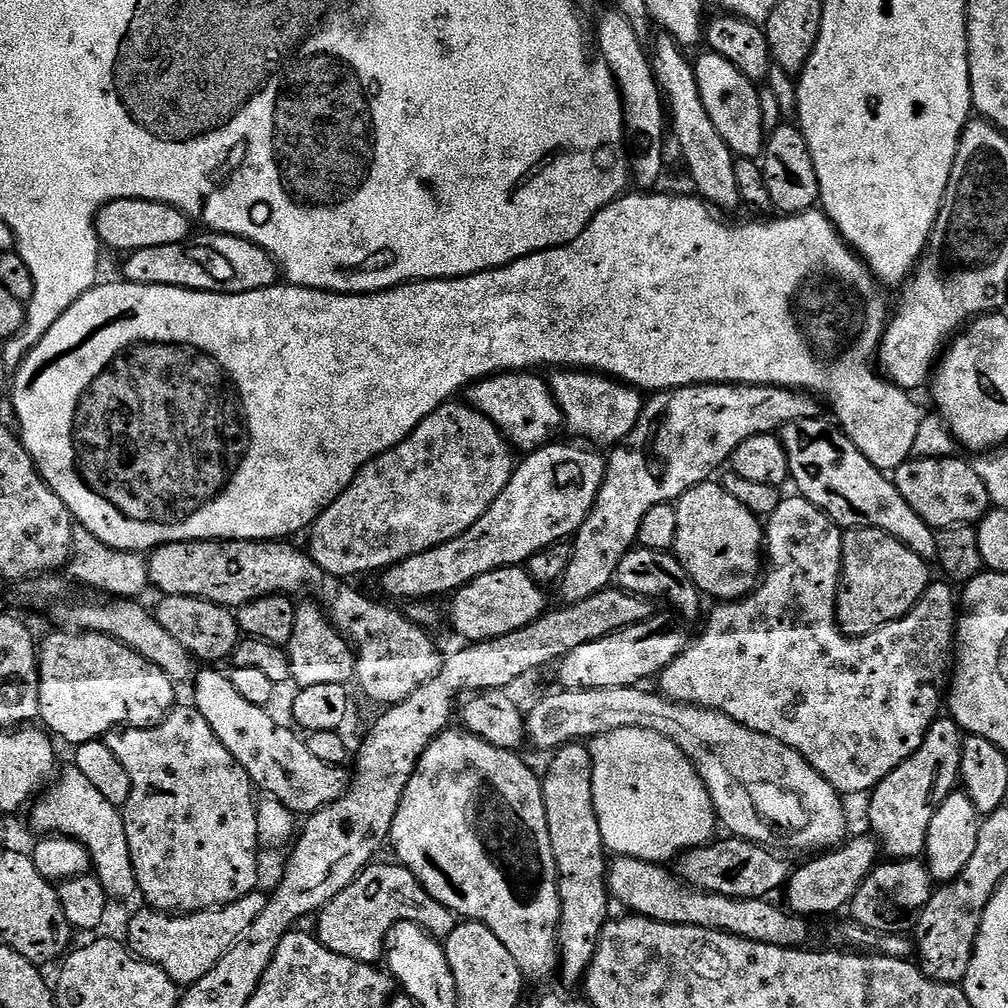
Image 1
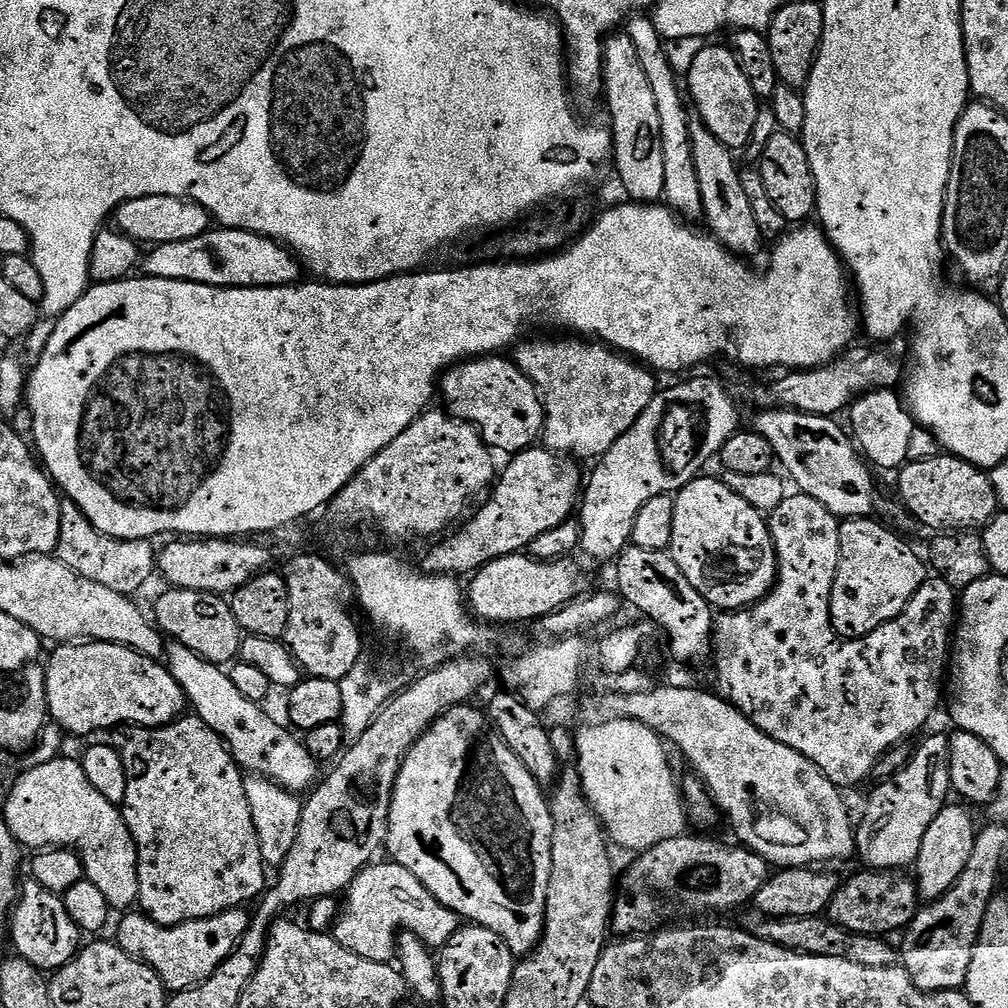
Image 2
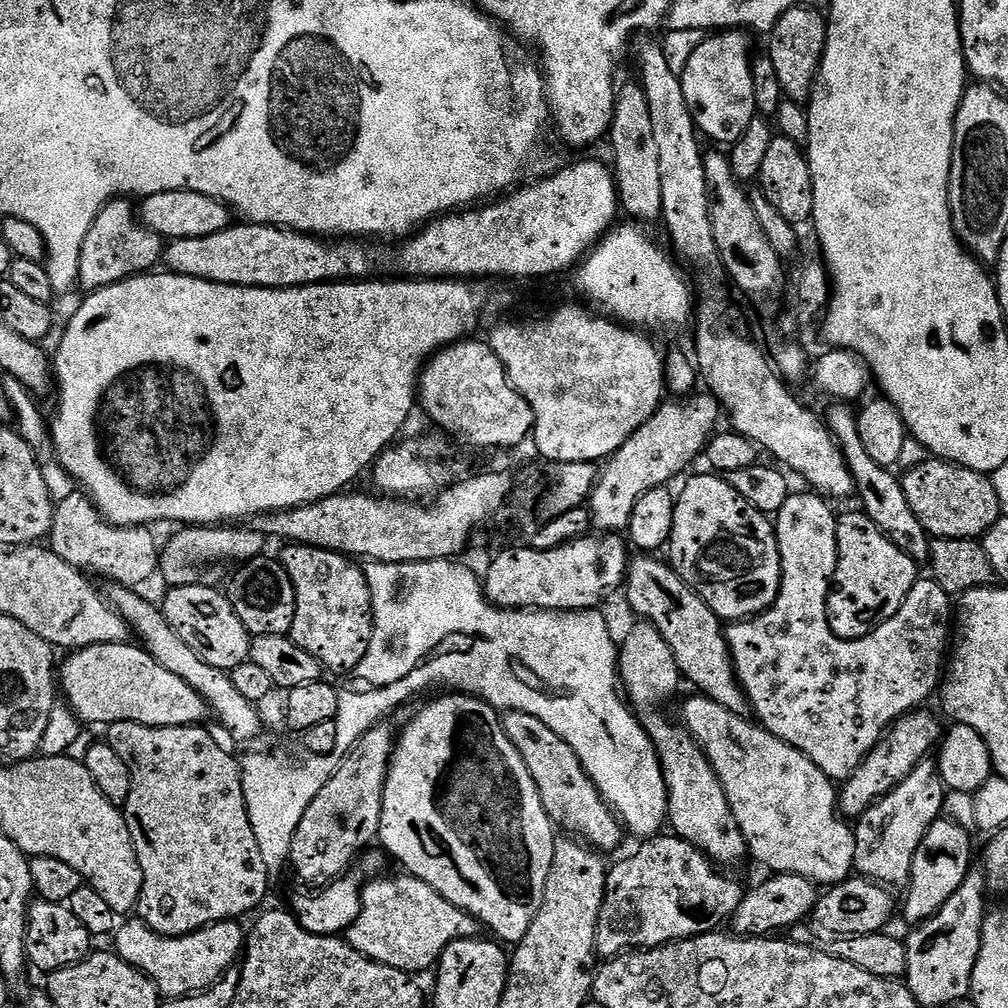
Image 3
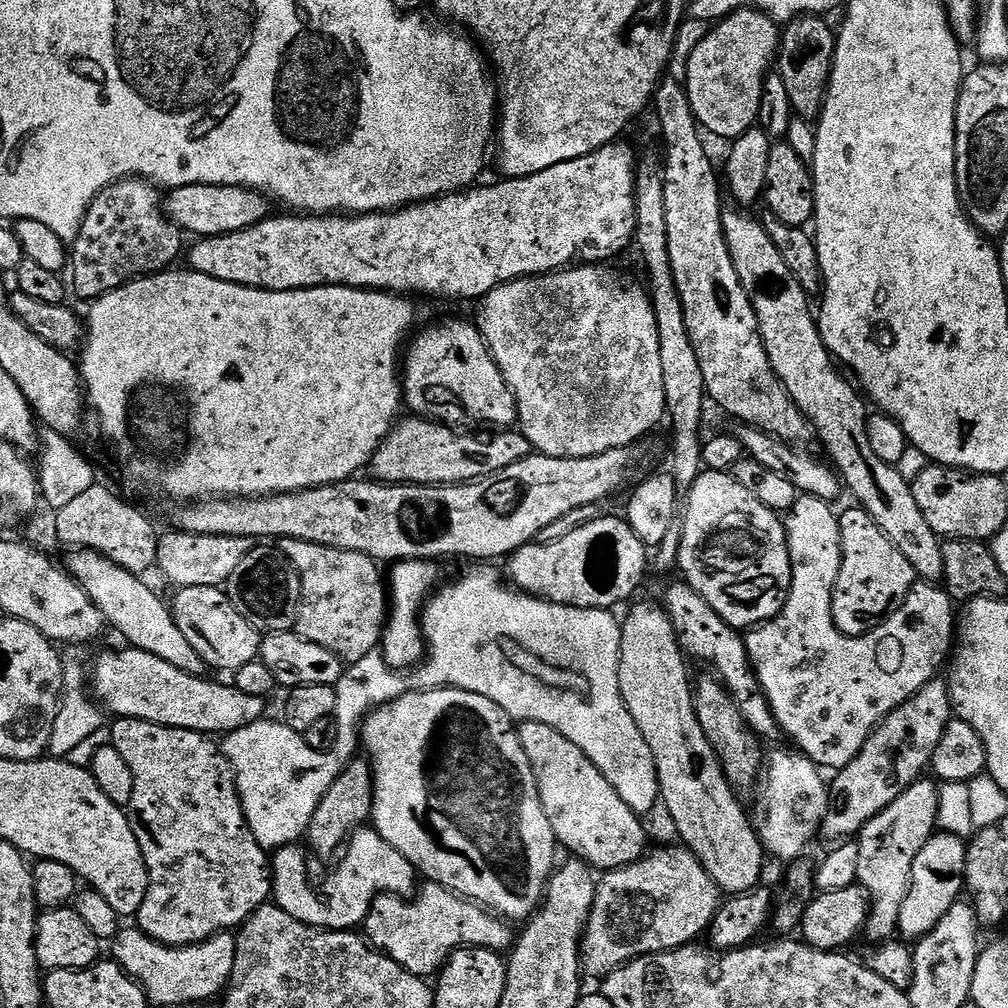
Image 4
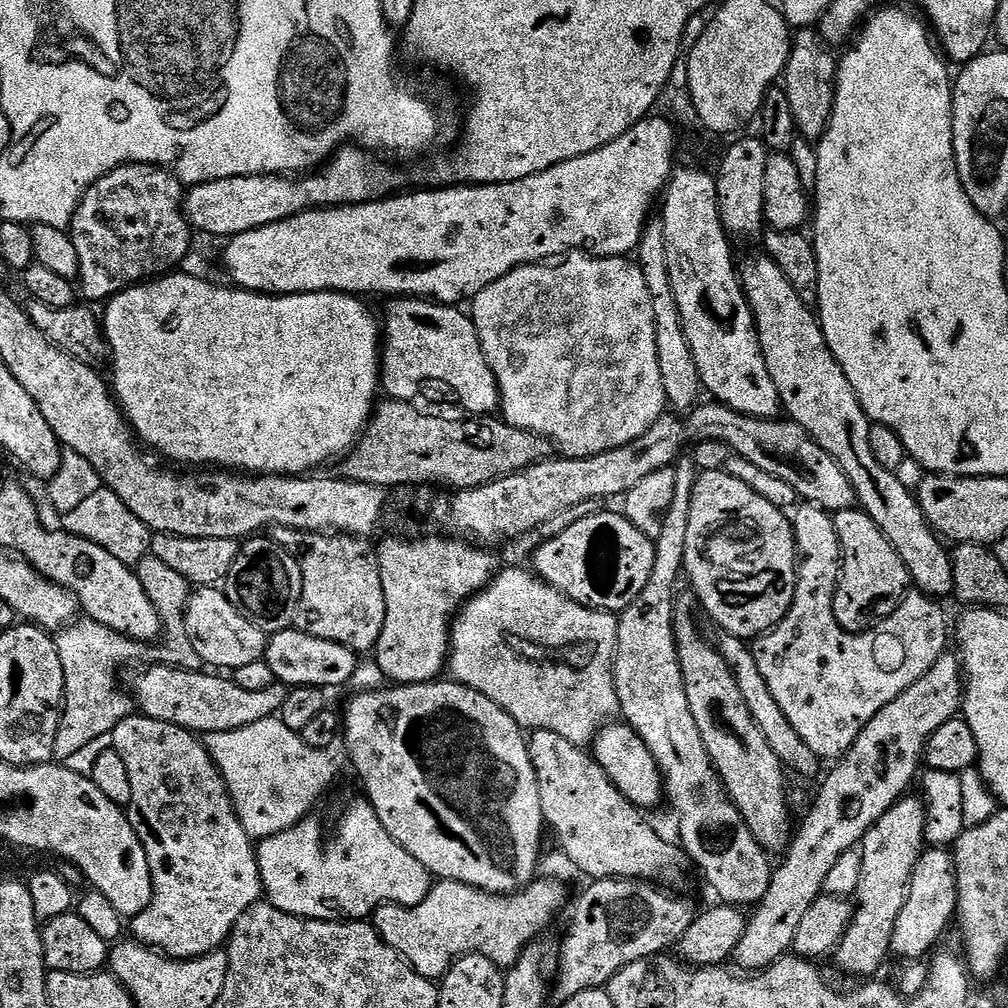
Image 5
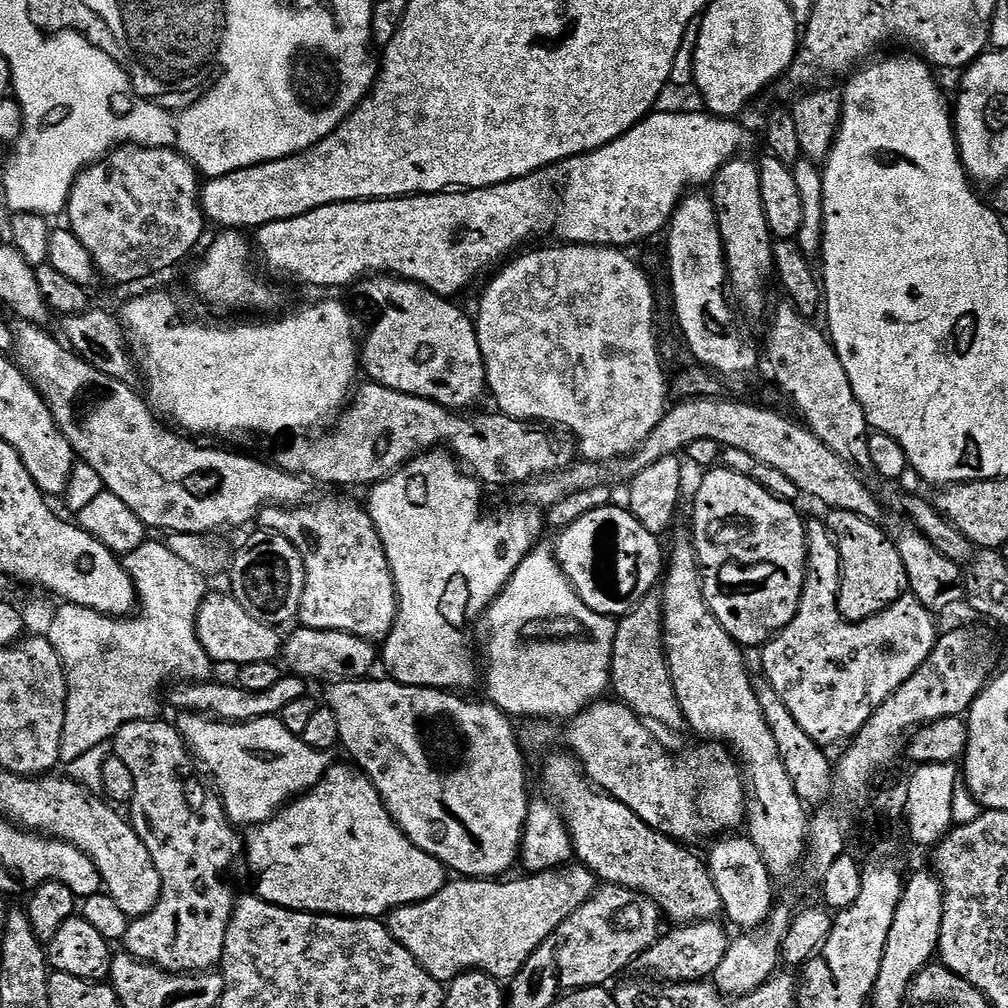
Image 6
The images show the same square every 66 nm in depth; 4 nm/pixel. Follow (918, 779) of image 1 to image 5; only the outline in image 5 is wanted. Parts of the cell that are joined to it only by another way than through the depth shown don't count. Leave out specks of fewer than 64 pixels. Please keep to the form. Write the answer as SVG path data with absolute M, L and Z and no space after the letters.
M905 795L864 835L858 851L862 858L862 879L858 881L858 890L854 897L855 911L852 913L852 925L846 930L842 942L836 947L834 960L840 963L844 972L856 978L872 978L876 971L890 960L894 922L906 906L906 894L912 877L912 867L920 860L926 850L924 827L926 814L924 802L919 795Z

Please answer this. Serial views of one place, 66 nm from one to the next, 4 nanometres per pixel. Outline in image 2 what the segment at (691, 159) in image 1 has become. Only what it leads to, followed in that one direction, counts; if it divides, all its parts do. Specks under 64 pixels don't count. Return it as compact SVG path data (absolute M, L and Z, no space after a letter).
M698 118L689 119L692 157L698 169L698 182L702 186L703 219L708 220L707 231L715 236L716 241L727 248L733 256L749 258L756 256L764 248L764 236L758 218L754 218L754 206L746 198L740 177L741 165L736 165L733 149L727 148Z

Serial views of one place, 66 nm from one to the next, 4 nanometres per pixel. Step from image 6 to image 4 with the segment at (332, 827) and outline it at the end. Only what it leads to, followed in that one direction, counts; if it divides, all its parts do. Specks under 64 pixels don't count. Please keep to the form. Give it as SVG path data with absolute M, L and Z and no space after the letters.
M361 826L352 833L343 849L344 857L336 873L317 892L308 885L308 864L304 861L305 849L301 848L296 844L287 844L284 848L275 849L270 860L272 890L276 907L311 928L330 932L359 929L370 906L379 896L408 898L417 891L416 867L402 854L398 854L398 850L394 850L394 846L390 846L390 842L386 842L386 838L382 838L382 834L378 834L371 826Z

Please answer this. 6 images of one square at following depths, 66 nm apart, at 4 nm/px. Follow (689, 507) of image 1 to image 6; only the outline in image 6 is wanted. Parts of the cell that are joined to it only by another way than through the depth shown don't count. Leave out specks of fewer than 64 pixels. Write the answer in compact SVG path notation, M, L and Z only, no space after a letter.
M723 466L713 467L711 470L705 471L701 476L704 477L701 478L700 485L696 488L696 501L692 504L692 529L690 529L690 535L692 541L696 544L696 553L700 559L700 567L704 574L704 597L710 606L710 610L718 618L718 622L722 622L724 629L731 634L732 639L737 644L741 646L747 646L747 644L763 646L792 621L800 605L806 573L809 571L808 529L805 517L800 517L800 512L795 508L797 506L795 503L770 494L770 490L766 490L758 482L754 482L742 474L734 474Z

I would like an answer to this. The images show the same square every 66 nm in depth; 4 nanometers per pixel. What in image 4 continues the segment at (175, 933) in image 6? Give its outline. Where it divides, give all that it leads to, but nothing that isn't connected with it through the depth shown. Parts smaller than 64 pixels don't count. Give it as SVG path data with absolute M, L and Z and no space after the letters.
M127 718L117 719L115 723L116 725L112 728L113 745L104 744L93 754L90 771L94 782L98 782L98 790L102 790L102 794L106 794L106 798L110 798L110 802L114 802L114 806L127 809L128 821L134 830L134 838L138 838L138 846L142 846L142 858L146 862L148 871L148 893L146 902L142 902L138 914L134 917L135 923L147 936L163 944L169 944L171 948L181 948L187 944L200 944L220 932L239 929L248 917L256 913L262 905L269 903L270 897L273 895L272 870L269 853L262 846L258 846L258 842L246 822L246 814L242 810L242 802L236 789L236 775L230 762L225 758L221 745L217 741L215 744L212 741L215 739L211 735L194 730L182 730L145 720L129 720Z

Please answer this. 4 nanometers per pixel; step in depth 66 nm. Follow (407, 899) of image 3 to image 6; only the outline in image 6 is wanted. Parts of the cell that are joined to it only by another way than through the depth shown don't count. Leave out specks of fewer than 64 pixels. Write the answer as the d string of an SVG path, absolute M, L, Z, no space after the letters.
M579 862L569 863L567 866L552 868L549 872L533 872L521 875L521 880L505 879L501 882L496 878L456 878L445 884L434 898L426 898L417 904L407 904L401 908L394 908L388 913L386 923L390 934L430 974L430 978L441 982L451 982L454 978L461 976L463 972L485 972L490 974L495 980L501 982L511 981L512 977L519 974L524 968L524 963L542 946L542 942L578 906L582 906L598 890L598 881L594 873L589 868L585 868Z

